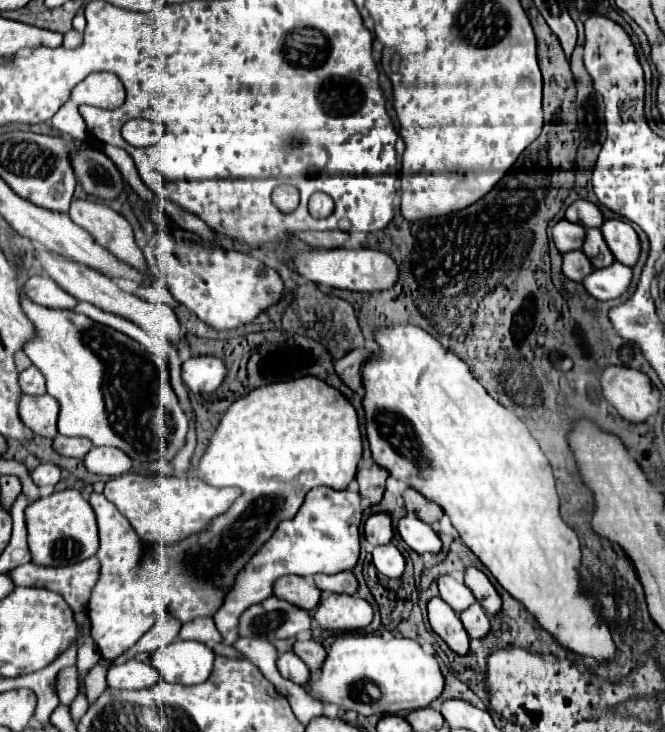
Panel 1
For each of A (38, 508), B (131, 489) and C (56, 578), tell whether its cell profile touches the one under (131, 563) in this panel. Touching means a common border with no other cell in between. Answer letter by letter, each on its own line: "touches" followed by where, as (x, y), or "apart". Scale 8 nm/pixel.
A: touches (96, 524)
B: touches (124, 516)
C: touches (95, 582)

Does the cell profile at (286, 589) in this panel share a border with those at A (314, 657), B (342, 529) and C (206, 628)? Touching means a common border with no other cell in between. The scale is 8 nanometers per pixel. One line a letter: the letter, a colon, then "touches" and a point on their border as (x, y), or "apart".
A: apart
B: touches (286, 575)
C: apart

